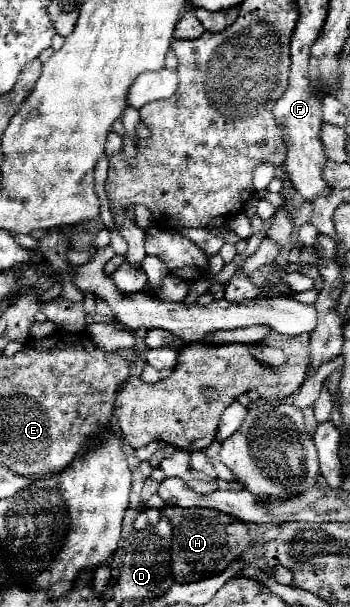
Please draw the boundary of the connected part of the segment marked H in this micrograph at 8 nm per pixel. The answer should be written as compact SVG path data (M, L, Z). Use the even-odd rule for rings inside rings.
M161 507L161 515L173 525L173 545L171 545L171 569L179 583L199 581L203 577L221 573L227 565L243 555L249 547L249 529L243 521L229 517L215 509L205 507Z

